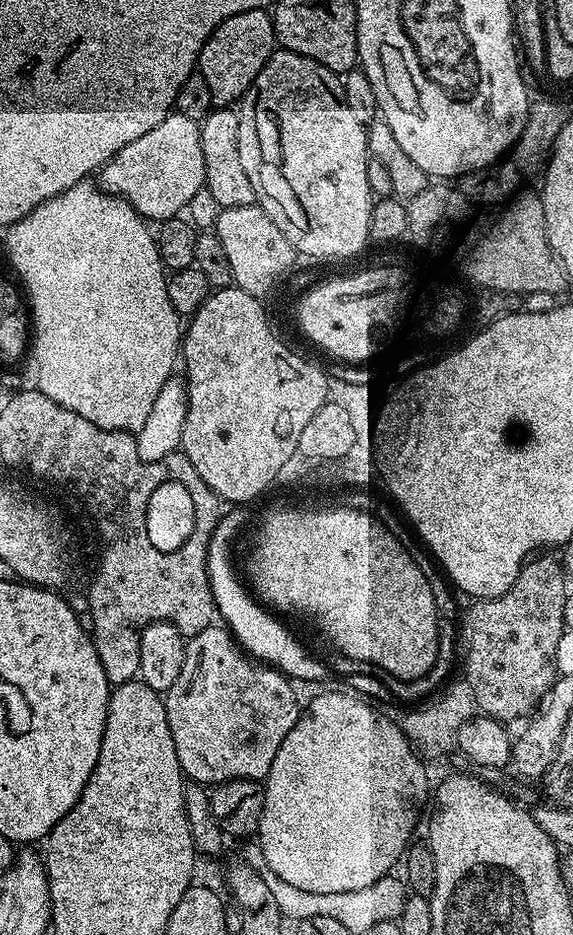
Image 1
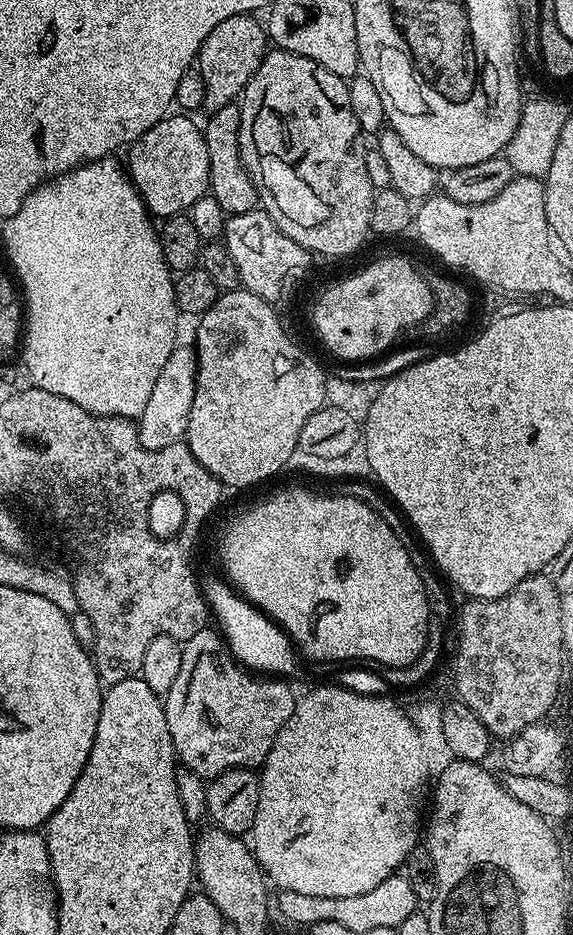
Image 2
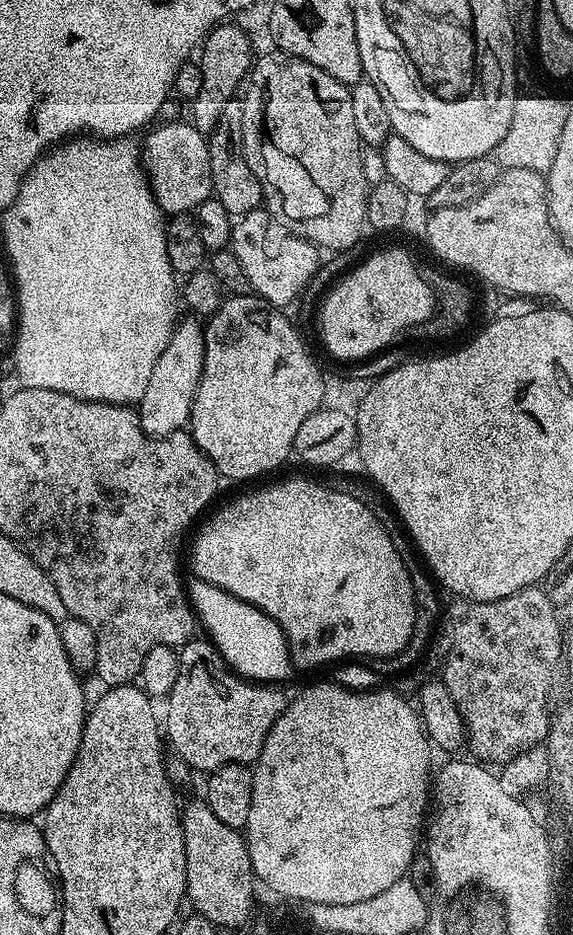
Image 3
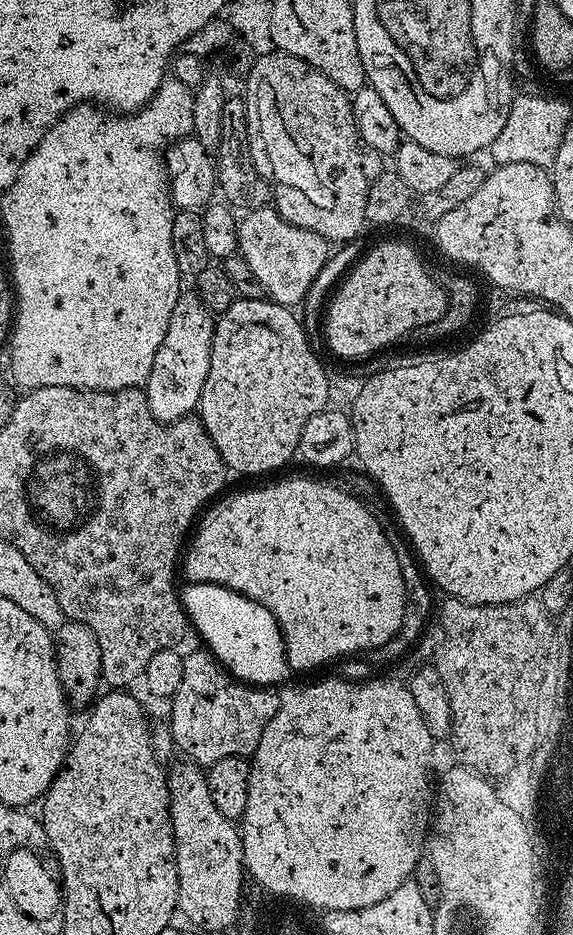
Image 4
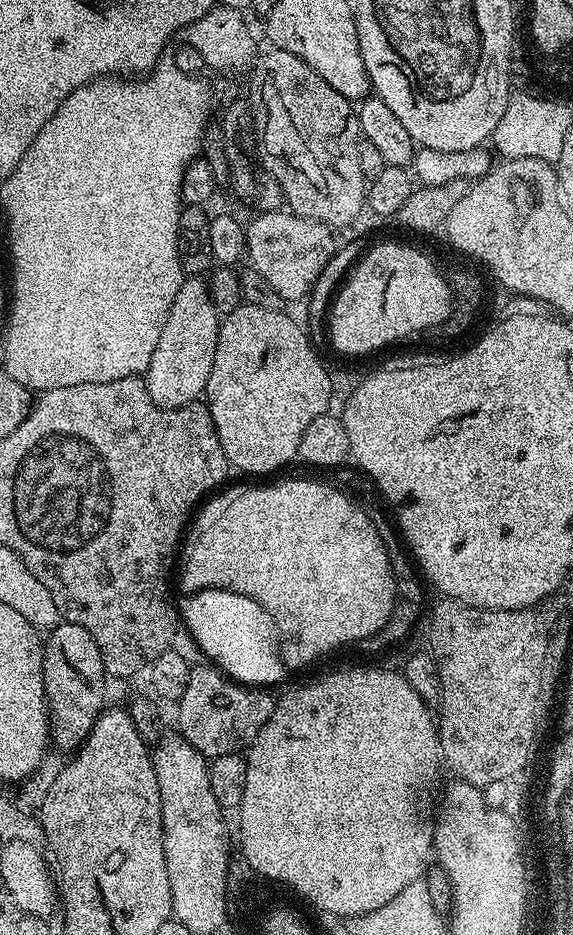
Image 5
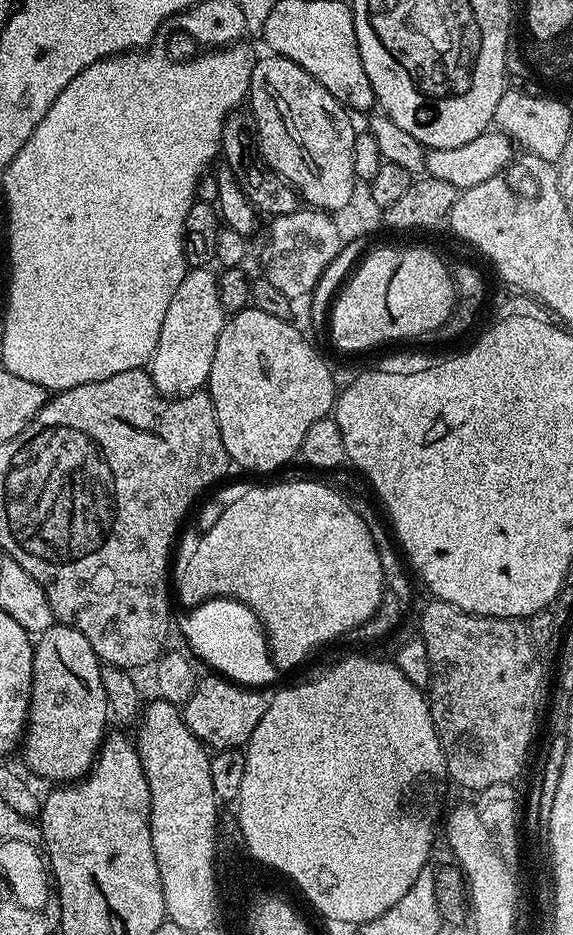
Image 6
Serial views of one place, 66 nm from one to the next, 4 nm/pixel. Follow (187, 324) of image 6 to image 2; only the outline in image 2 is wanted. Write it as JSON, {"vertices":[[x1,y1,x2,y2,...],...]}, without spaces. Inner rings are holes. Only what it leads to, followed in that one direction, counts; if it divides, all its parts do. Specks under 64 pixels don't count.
{"vertices":[[178,346,172,351,170,358,166,358,166,366,162,366,162,374,158,374,158,382,154,382,150,402,146,402,146,410,142,410,142,414,138,418,136,433,146,450,162,450,171,444,181,443,187,437,190,406,194,406,195,389,195,347]]}

